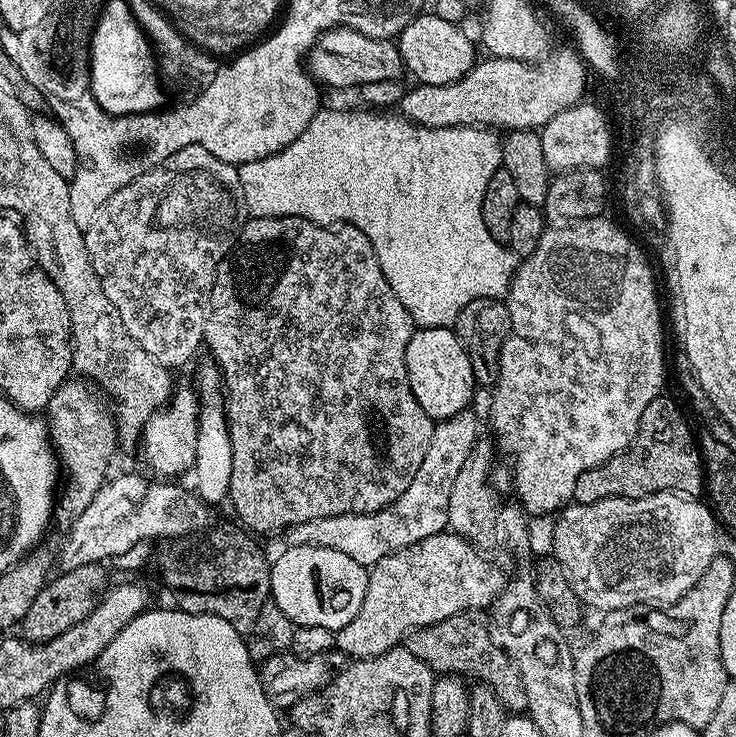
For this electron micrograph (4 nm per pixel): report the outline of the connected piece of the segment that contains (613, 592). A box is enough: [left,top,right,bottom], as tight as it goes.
[551,492,718,614]

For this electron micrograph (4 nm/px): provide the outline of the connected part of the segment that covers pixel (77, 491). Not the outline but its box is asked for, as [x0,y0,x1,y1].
[46,378,118,522]

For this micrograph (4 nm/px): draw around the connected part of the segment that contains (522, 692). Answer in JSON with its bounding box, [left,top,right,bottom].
[406,611,528,714]

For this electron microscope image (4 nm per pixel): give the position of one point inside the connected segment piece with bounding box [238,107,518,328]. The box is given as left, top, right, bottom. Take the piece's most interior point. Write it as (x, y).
(416, 193)

